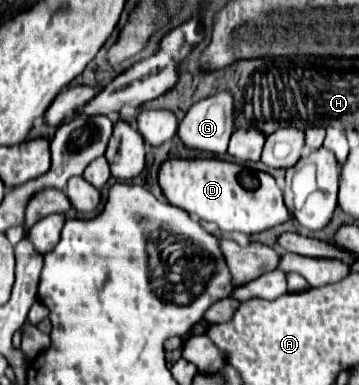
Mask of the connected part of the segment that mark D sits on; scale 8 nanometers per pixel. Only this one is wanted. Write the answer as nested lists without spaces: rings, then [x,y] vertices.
[[[169,159],[161,165],[159,169],[159,185],[169,199],[171,205],[187,211],[191,217],[201,219],[201,221],[211,221],[219,227],[223,233],[239,231],[239,233],[261,233],[271,227],[277,227],[281,223],[287,223],[291,219],[291,213],[287,211],[283,203],[283,193],[275,179],[269,173],[253,173],[253,189],[245,189],[239,183],[239,175],[243,173],[243,167],[237,163],[227,163],[227,161],[217,161],[217,159]]]

